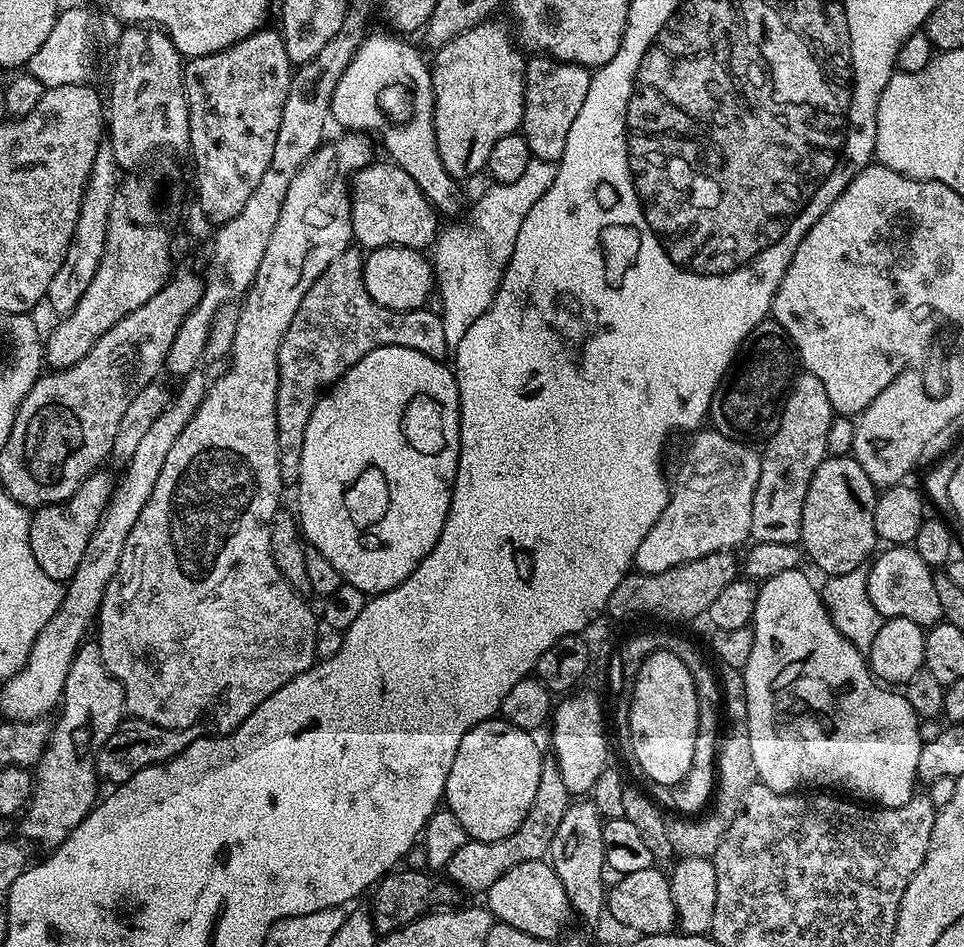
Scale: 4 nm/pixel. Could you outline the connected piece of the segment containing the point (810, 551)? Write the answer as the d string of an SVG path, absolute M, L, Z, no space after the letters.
M850 454L827 455L818 470L814 470L814 478L810 478L806 502L802 506L800 544L803 555L807 559L809 556L824 571L825 577L841 576L863 569L877 551L878 537L874 530L877 495L877 485L866 478L866 470L862 470L862 466L858 466Z

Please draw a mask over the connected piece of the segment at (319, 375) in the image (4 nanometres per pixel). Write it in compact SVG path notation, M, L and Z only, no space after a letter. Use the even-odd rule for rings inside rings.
M349 246L345 252L338 254L338 258L334 258L334 262L330 262L330 266L326 266L326 270L322 270L314 286L306 290L306 298L302 298L302 306L298 306L278 350L280 377L276 399L276 437L280 451L280 479L285 485L295 485L299 481L302 442L306 442L306 422L322 393L349 372L359 360L366 358L370 350L378 350L382 346L402 346L437 358L443 357L444 351L449 351L439 311L428 311L427 307L416 308L412 312L399 312L378 306L378 302L366 294L364 261L359 247Z

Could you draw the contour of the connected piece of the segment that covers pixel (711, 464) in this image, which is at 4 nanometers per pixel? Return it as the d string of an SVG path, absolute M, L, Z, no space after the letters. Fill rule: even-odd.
M700 430L695 434L700 440L691 437L696 442L696 448L692 448L692 456L686 456L688 468L684 468L684 476L674 476L666 510L662 510L658 522L654 522L650 534L646 534L646 538L642 538L642 546L638 546L634 561L637 573L645 576L662 574L682 564L690 564L693 560L712 556L715 552L736 550L744 539L747 541L752 535L752 503L754 490L758 486L760 452L739 439L723 436L715 430Z

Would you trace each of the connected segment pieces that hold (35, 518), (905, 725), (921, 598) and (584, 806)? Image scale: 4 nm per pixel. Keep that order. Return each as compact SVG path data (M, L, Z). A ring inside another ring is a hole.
M97 470L88 476L68 500L37 507L31 513L30 550L34 550L34 559L50 578L67 582L74 570L78 570L78 562L82 562L82 554L86 554L86 542L90 542L90 534L94 534L112 497L114 476L112 480L111 474L104 471Z
M795 568L786 570L786 574L778 574L774 578L763 581L759 585L760 593L756 609L752 615L751 630L754 634L754 646L750 649L750 658L743 668L746 682L746 702L748 703L748 737L750 738L750 754L754 757L754 770L759 783L770 786L770 790L785 794L796 794L801 790L831 790L836 794L843 794L856 802L867 802L881 808L897 808L906 806L912 800L918 788L916 771L918 770L918 754L920 753L920 726L916 712L910 702L899 691L877 682L872 669L868 666L865 653L859 652L853 644L844 637L834 626L824 605L821 593L808 581L804 570Z
M888 546L883 550L885 552L881 551L867 569L868 593L870 602L874 602L874 610L878 610L881 618L910 618L910 622L918 622L925 630L941 623L944 611L938 602L933 569L922 562L915 547Z
M580 798L572 802L558 825L550 853L552 869L558 874L566 890L566 898L572 903L573 913L592 920L606 908L606 883L604 884L604 843L602 817L591 799Z

